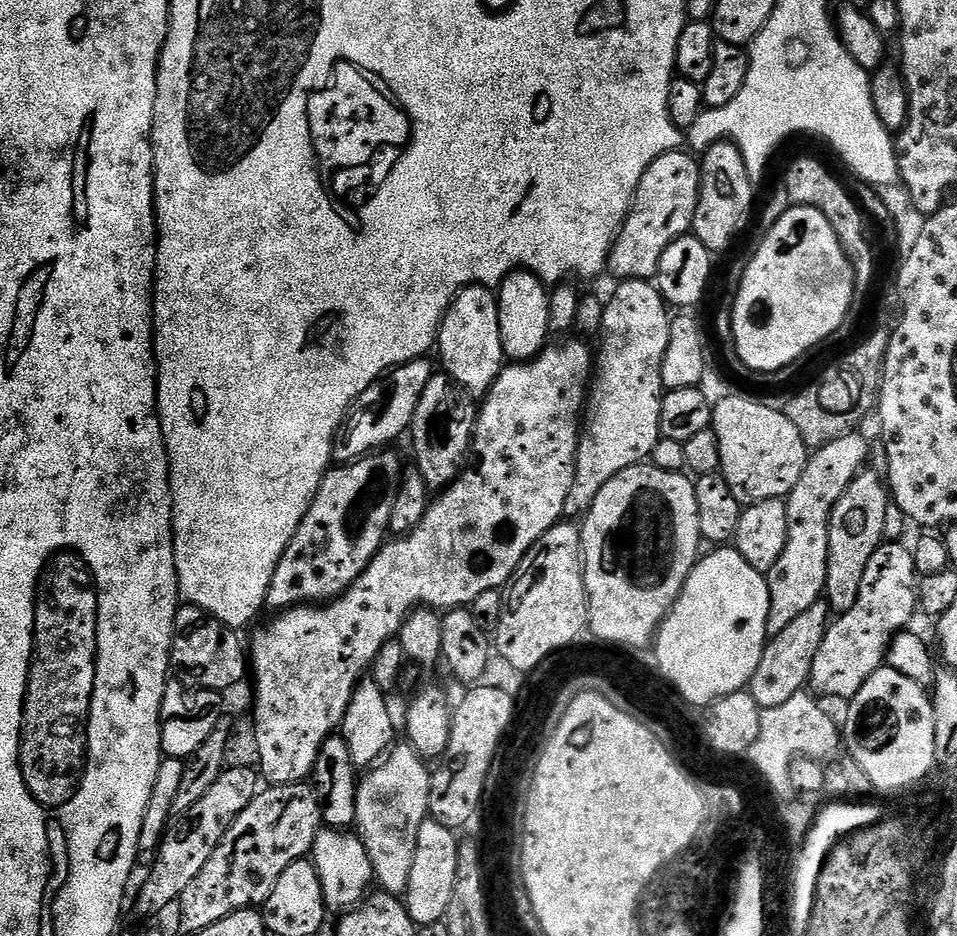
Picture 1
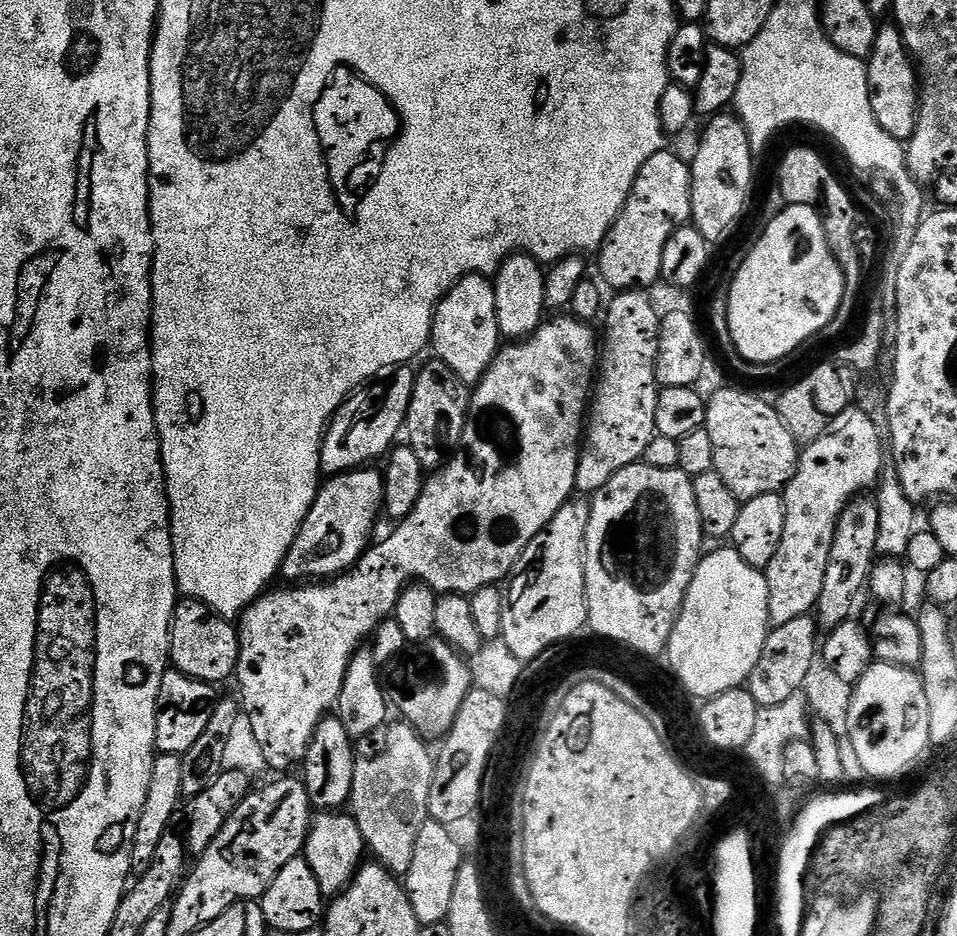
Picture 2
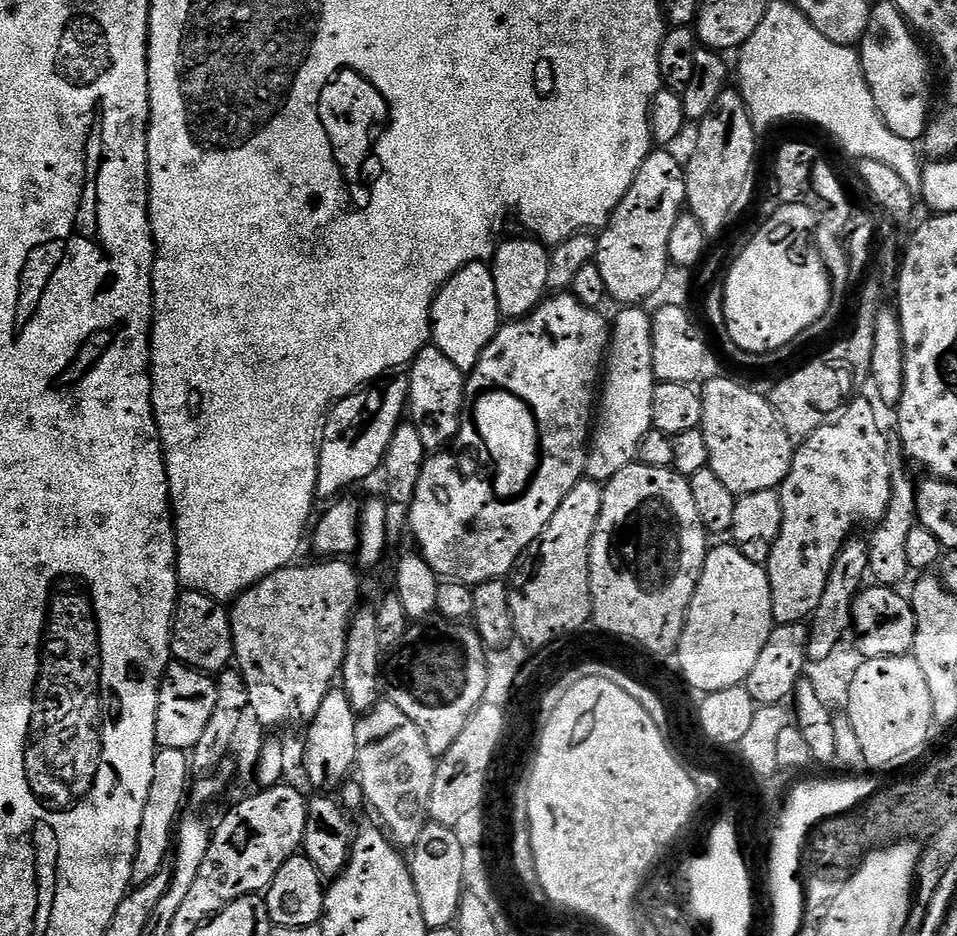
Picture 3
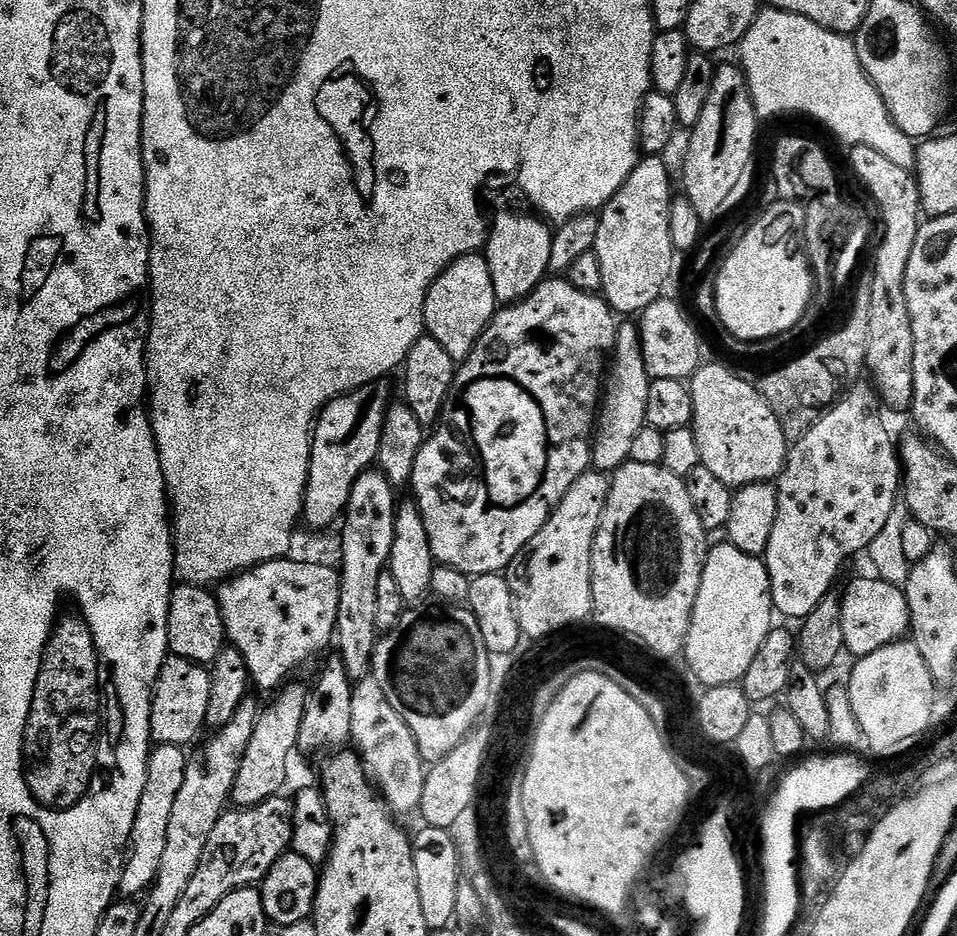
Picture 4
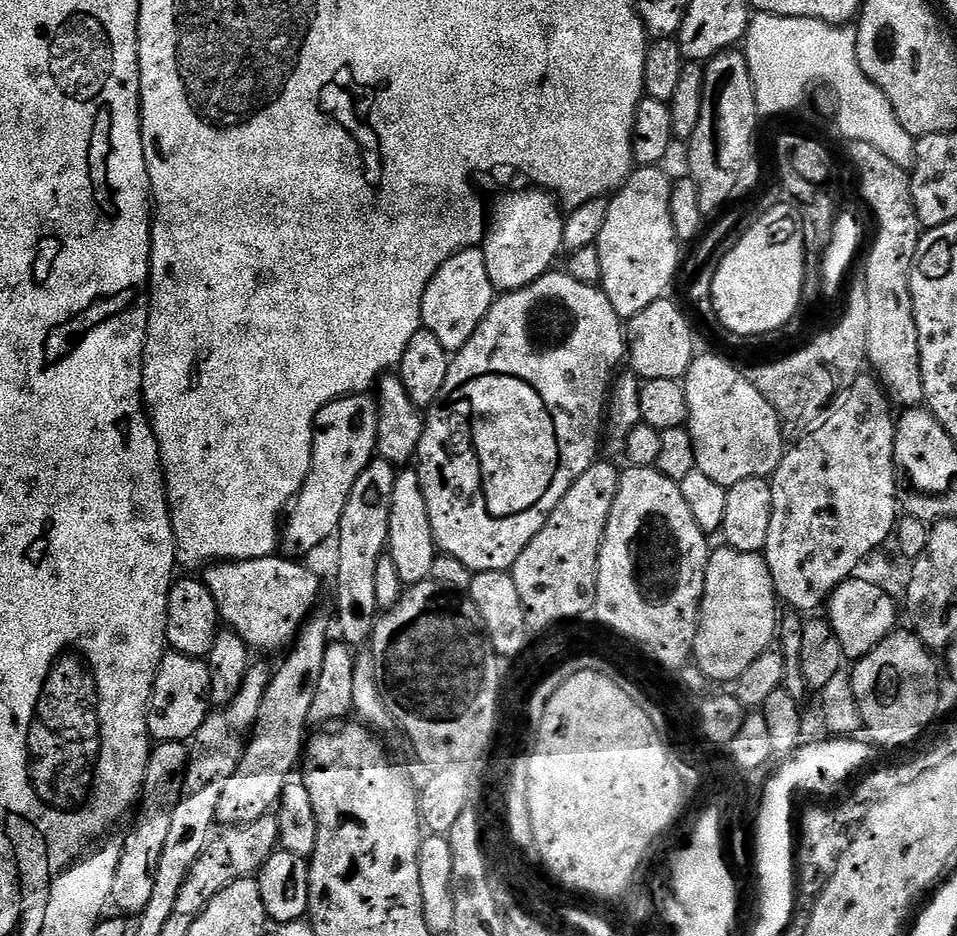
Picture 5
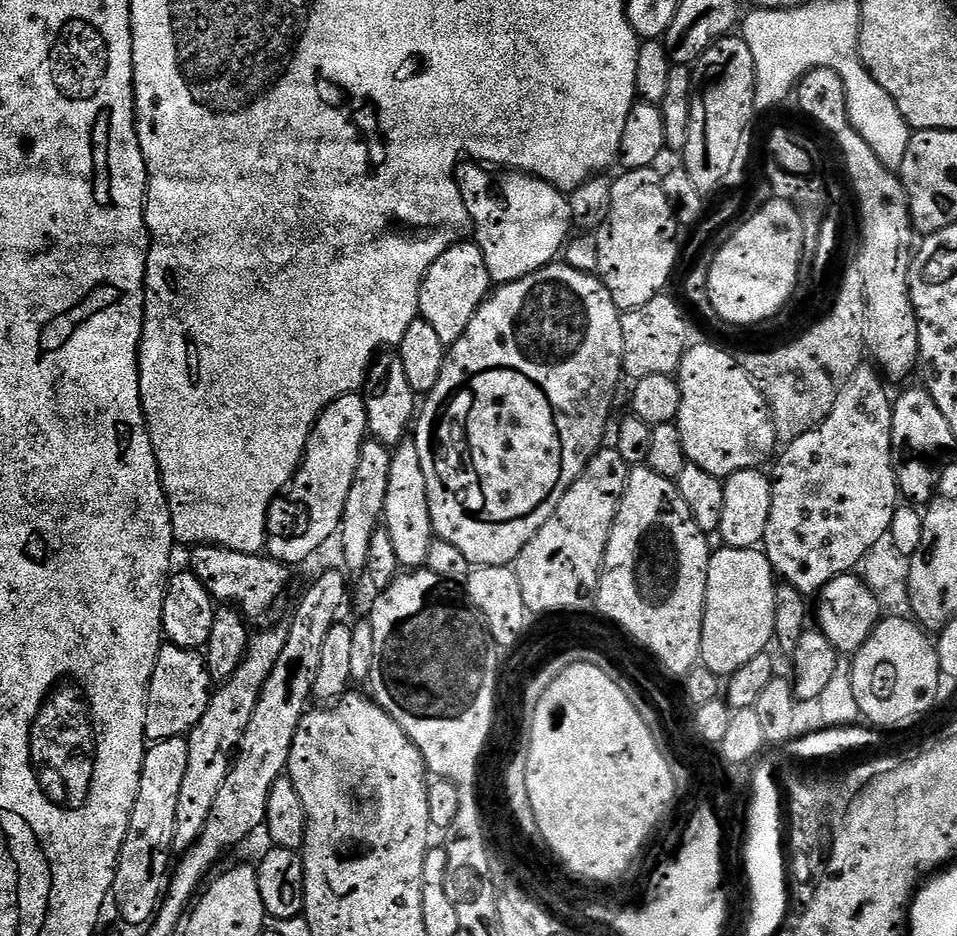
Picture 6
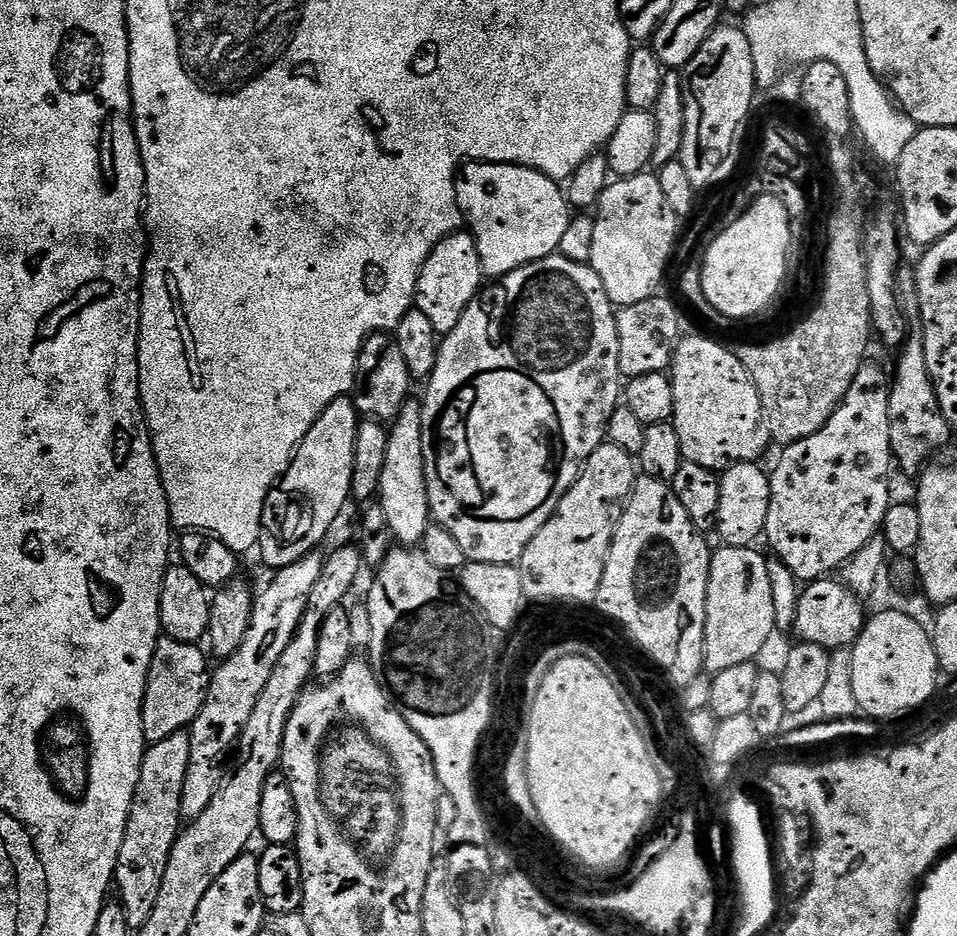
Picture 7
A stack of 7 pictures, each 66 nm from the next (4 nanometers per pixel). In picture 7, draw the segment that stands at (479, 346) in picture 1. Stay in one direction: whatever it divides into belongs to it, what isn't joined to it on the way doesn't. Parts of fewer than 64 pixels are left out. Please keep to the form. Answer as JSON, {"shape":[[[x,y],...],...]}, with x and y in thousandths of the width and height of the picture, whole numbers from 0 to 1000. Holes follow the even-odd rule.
{"shape":[[[489,246],[472,248],[445,276],[441,284],[441,293],[437,297],[435,307],[434,328],[449,340],[457,357],[467,357],[479,348],[483,335],[487,335],[487,327],[495,323],[502,312],[508,296],[505,291],[504,280],[501,279],[497,256]]]}

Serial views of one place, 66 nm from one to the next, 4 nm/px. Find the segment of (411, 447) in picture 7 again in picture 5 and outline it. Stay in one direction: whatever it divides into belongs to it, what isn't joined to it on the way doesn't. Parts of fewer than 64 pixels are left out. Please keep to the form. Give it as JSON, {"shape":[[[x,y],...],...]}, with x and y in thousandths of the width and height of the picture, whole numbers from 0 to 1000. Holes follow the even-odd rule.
{"shape":[[[415,503],[412,532],[408,532],[408,571],[403,593],[412,596],[416,618],[420,618],[420,622],[425,626],[450,616],[457,592],[456,576],[449,566],[449,548],[445,546],[445,528],[441,528],[438,503]]]}

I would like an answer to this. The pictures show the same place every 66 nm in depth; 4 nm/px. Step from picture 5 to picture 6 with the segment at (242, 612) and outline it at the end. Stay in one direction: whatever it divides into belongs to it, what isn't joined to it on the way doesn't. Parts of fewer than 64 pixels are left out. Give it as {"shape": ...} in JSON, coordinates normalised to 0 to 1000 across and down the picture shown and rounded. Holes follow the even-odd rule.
{"shape":[[[212,579],[201,590],[199,609],[215,626],[223,641],[234,647],[246,647],[260,663],[272,662],[288,645],[304,622],[302,604],[292,598],[277,596],[265,590],[250,590],[234,585],[230,581]]]}

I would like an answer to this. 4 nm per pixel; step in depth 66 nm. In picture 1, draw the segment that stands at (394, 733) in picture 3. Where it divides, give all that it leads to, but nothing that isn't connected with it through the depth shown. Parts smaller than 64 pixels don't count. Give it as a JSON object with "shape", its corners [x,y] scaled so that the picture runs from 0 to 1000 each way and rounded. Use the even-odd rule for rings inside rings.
{"shape":[[[418,793],[413,796],[392,818],[375,830],[372,840],[371,888],[387,912],[387,925],[392,943],[408,957],[421,958],[428,947],[428,928],[433,926],[433,908],[437,908],[437,887],[448,875],[449,844],[452,826],[446,821],[444,809],[429,795]]]}

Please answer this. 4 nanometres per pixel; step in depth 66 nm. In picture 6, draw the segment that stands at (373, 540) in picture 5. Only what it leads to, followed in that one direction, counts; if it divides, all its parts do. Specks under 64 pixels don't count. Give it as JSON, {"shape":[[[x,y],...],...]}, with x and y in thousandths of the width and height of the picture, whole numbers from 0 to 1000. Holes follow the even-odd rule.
{"shape":[[[388,468],[381,470],[374,489],[374,502],[370,502],[370,516],[366,518],[366,529],[362,531],[362,545],[357,549],[353,569],[355,585],[359,589],[358,606],[365,612],[381,610],[382,596],[387,596],[387,577],[391,575],[391,568],[399,563],[409,493],[410,479],[406,475]]]}

